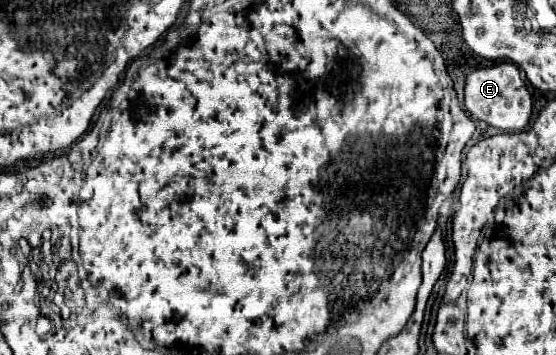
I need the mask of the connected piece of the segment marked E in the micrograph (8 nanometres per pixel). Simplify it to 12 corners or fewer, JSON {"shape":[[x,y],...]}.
{"shape":[[516,64],[466,76],[464,106],[500,130],[524,130],[532,98]]}

